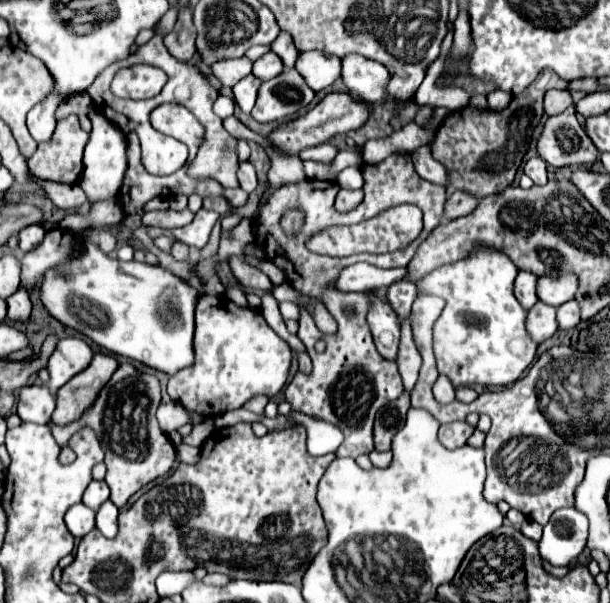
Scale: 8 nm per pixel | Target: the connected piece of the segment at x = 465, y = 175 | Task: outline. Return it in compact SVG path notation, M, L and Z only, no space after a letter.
M544 70L528 90L512 98L510 106L500 112L474 110L466 106L448 114L436 130L430 152L438 162L446 166L450 174L450 184L458 190L468 190L478 198L500 194L504 188L508 188L514 182L516 170L528 150L532 130L538 126L544 114L544 94L552 88L568 88L568 82L558 78L550 70Z

